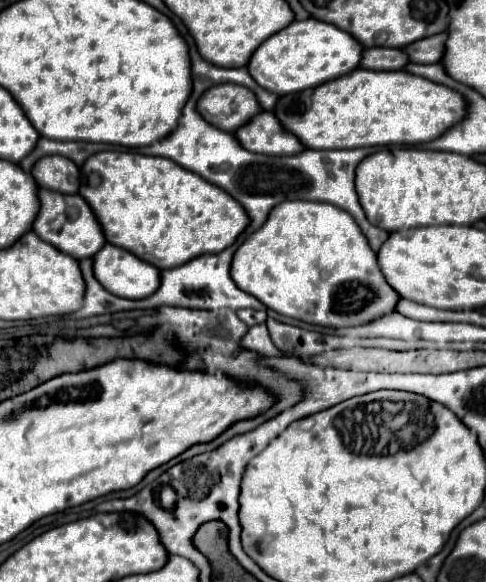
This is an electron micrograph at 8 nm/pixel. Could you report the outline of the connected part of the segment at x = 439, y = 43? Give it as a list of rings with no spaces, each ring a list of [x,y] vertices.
[[[434,34],[428,38],[422,38],[418,42],[412,42],[410,46],[402,48],[408,56],[410,62],[418,62],[418,64],[434,64],[442,60],[444,54],[444,40],[446,34]]]

